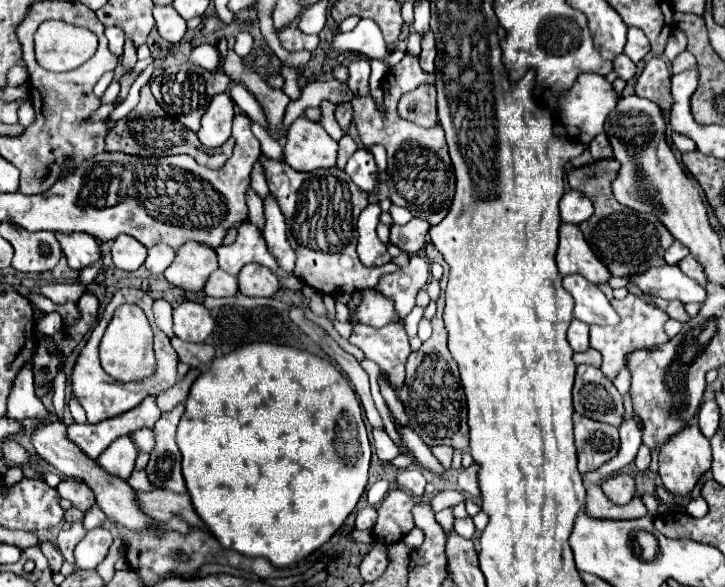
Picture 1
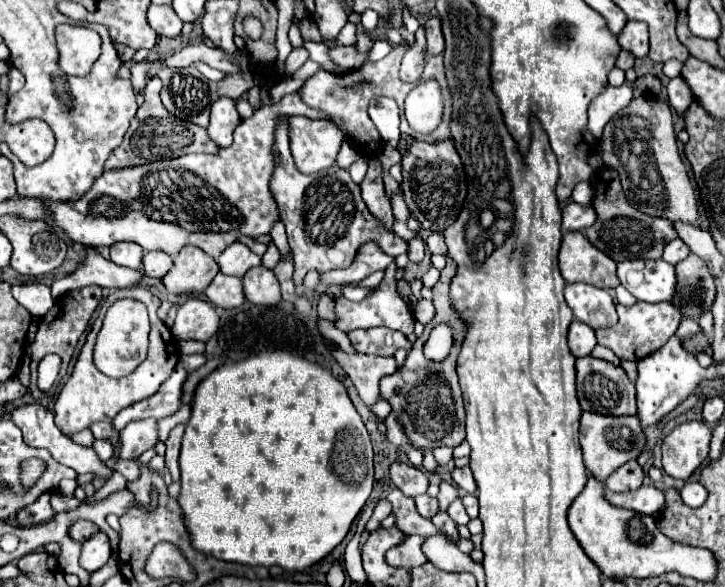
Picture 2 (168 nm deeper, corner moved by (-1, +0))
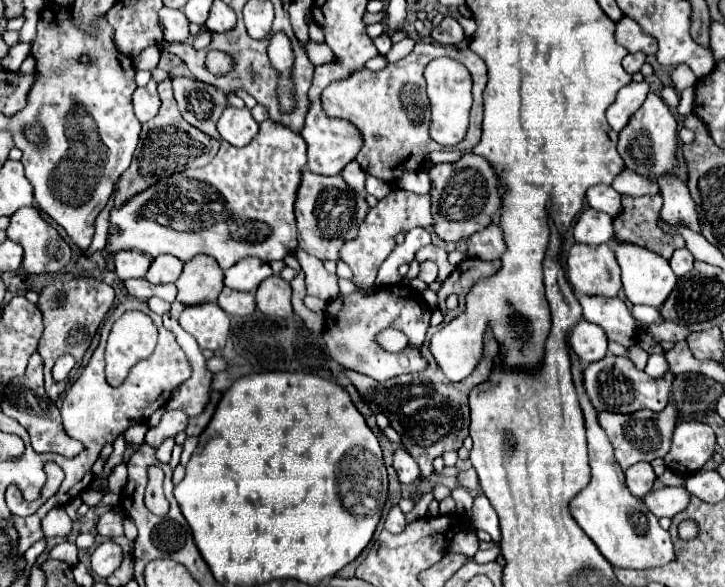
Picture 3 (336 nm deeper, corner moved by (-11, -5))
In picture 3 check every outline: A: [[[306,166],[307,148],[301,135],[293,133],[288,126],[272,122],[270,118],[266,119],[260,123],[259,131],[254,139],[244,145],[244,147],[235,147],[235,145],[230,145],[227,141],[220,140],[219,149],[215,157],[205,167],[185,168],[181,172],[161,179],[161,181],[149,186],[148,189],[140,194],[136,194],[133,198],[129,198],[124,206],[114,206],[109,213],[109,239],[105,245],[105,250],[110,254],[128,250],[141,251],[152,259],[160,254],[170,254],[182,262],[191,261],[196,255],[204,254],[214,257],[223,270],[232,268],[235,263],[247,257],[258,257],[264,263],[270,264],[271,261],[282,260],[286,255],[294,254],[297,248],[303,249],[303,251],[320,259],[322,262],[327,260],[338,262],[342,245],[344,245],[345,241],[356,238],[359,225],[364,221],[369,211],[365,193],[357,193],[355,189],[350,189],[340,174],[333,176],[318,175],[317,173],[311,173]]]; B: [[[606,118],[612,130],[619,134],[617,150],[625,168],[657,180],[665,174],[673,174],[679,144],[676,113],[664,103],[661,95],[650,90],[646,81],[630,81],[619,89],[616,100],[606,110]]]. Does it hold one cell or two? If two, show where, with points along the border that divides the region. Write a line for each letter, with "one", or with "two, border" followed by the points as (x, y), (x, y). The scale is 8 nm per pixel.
A: two, border (305, 166), (300, 174), (299, 186), (296, 190), (294, 201), (297, 244), (299, 247)
B: two, border (650, 90), (634, 112), (619, 134)

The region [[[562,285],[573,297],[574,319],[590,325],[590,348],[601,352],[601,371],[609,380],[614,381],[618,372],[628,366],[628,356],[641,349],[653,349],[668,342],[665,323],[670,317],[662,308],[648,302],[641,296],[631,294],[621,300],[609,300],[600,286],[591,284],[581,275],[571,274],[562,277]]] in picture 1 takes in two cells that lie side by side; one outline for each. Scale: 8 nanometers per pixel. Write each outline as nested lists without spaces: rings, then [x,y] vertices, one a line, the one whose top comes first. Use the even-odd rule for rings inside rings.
[[[571,274],[562,277],[562,285],[573,297],[574,319],[588,325],[616,326],[621,317],[613,309],[613,305],[600,286],[591,284],[581,275]]]
[[[631,293],[621,300],[612,299],[610,304],[621,317],[620,324],[616,326],[590,325],[590,348],[601,352],[601,371],[609,377],[609,380],[614,381],[618,372],[628,366],[628,356],[633,352],[653,349],[669,341],[664,327],[670,317],[662,308],[658,308],[658,305]]]

